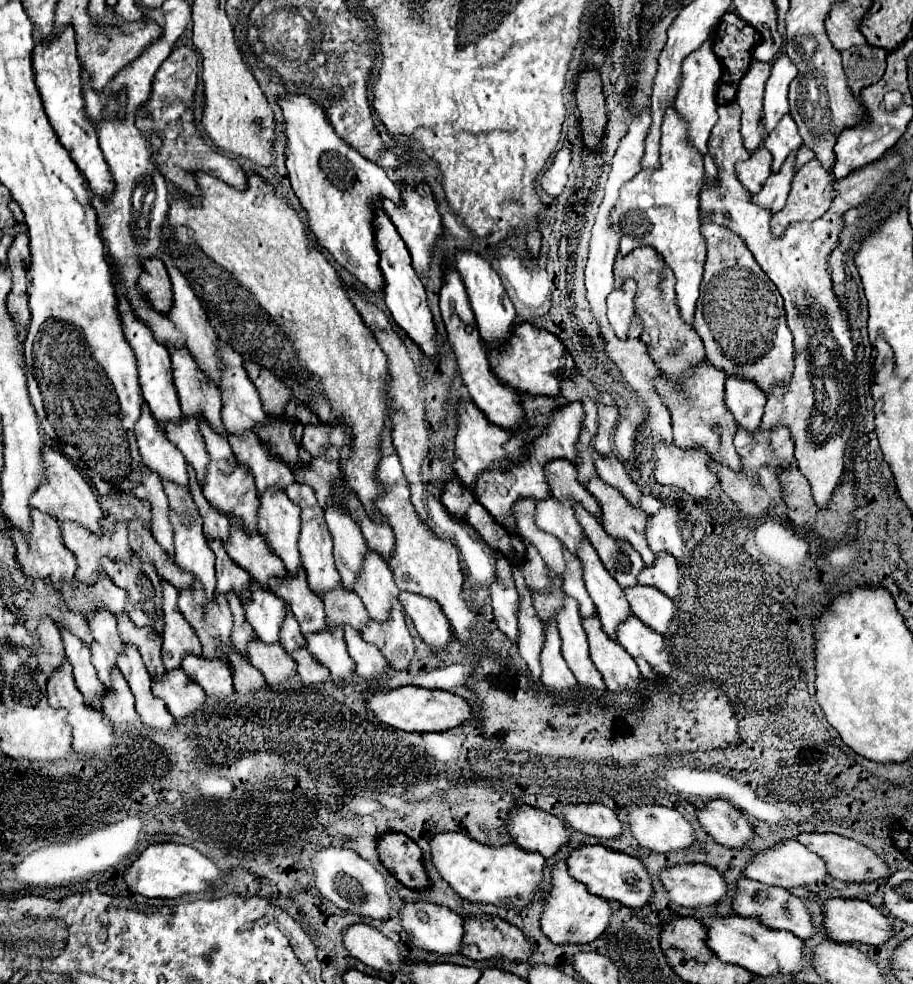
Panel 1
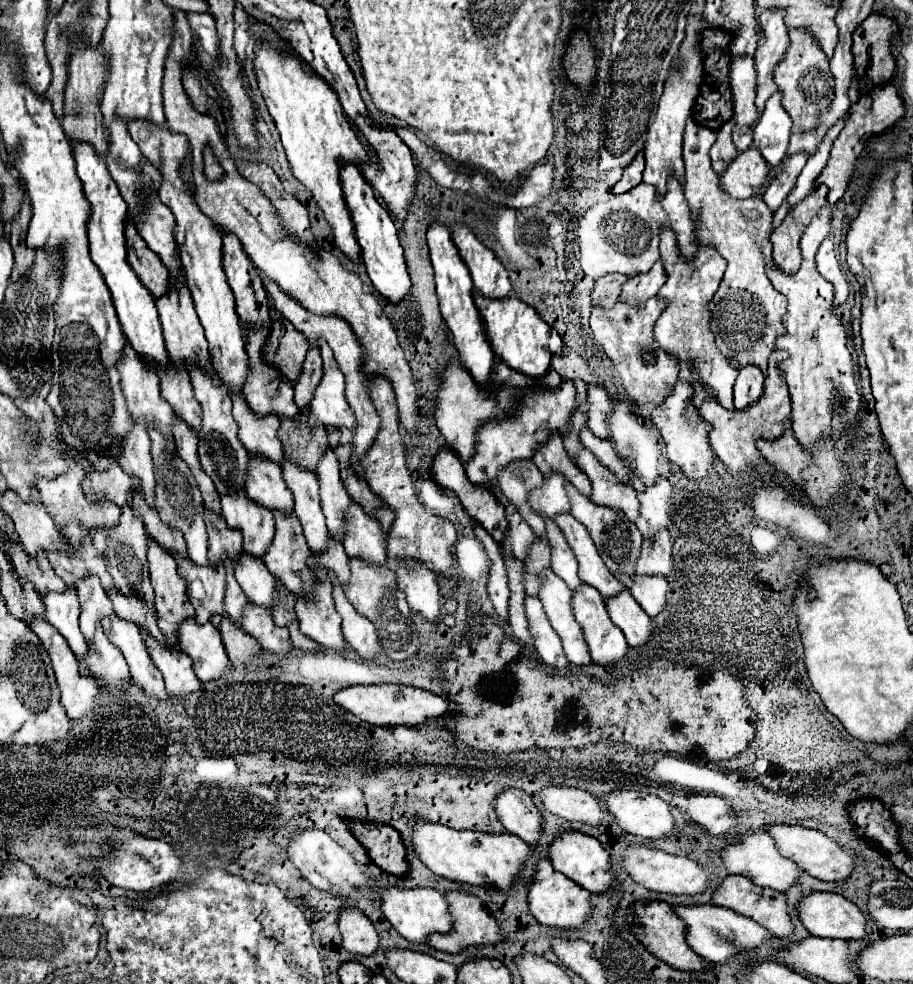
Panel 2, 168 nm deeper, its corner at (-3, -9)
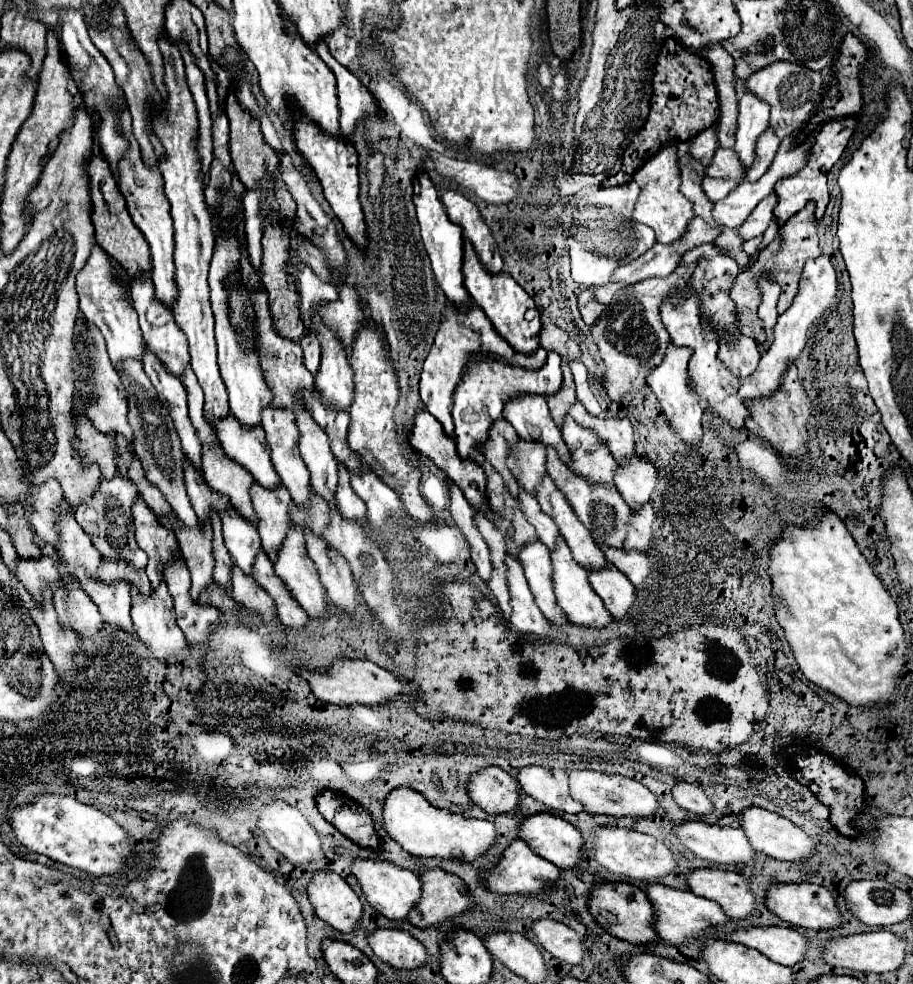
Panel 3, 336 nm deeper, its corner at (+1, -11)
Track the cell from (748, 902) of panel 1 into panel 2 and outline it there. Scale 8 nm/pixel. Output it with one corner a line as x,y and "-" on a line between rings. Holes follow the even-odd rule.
728,875
718,889
712,893
712,903
714,905
722,905
722,907
730,907
736,913
754,919
756,923
760,923
764,929
768,929
772,935
784,939
792,935
792,923
790,923
790,913
788,913
788,905
784,901
784,893
768,889
768,887
758,887
754,885
748,877
742,875

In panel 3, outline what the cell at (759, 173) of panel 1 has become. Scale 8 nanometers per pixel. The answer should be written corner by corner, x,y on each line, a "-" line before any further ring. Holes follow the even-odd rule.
716,149
716,155
712,159
712,165
706,167
704,175
704,193
708,195
710,201
720,201
724,199
732,189
736,189
746,171
740,167
740,161
736,159
736,151
732,149

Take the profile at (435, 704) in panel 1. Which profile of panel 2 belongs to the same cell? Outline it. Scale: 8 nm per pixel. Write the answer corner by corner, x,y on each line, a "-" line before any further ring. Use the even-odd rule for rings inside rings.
382,683
382,685
352,685
334,693
334,703
344,711
360,717
362,721
388,727
388,725
418,725
432,717
442,717
448,713
448,703
426,689
398,685
398,683

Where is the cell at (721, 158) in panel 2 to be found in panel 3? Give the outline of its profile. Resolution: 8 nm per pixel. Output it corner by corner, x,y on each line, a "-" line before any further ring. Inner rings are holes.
710,127
710,129
706,129
704,133
692,137
690,143
692,143
692,145
690,145
690,153
692,153
704,167
708,167
708,163
712,163
712,155
714,155
716,149
720,147
720,143
718,143
718,139
716,139
716,129
714,129
714,127

